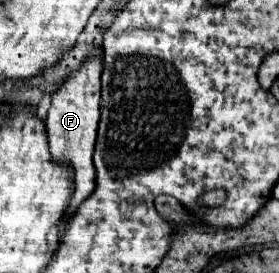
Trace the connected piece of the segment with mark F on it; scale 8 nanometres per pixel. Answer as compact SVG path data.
M98 58L86 60L70 78L66 78L64 86L52 96L52 106L46 120L48 140L50 140L50 154L54 162L66 164L74 170L74 194L70 198L70 208L64 216L64 224L68 224L70 216L78 210L78 206L96 190L96 170L92 162L94 144L96 144L96 130L100 120L100 74L102 62Z

